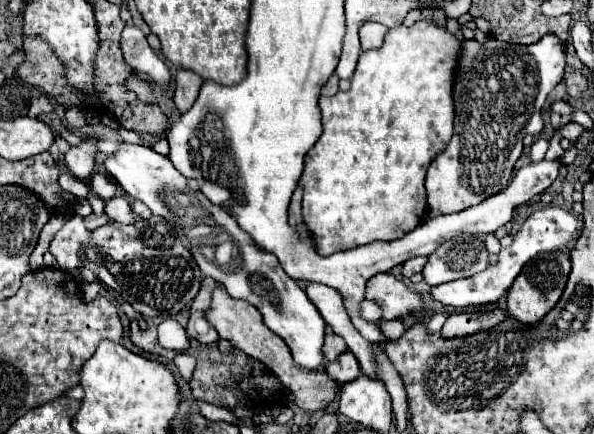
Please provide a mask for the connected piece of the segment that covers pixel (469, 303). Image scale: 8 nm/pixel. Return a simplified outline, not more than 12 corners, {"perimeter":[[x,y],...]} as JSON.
{"perimeter":[[556,204],[526,218],[496,264],[434,286],[456,310],[496,304],[526,262],[564,250],[578,220]]}

